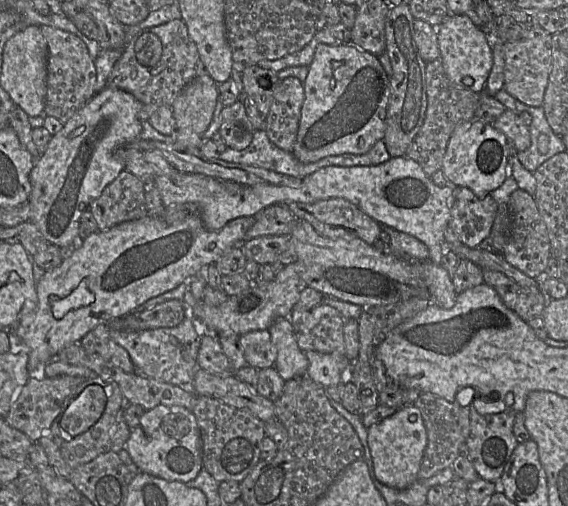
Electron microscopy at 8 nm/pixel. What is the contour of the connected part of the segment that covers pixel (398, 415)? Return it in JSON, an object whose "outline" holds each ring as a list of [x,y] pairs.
{"outline":[[[404,405],[393,415],[368,428],[374,473],[383,484],[405,489],[418,480],[418,472],[427,447],[428,435],[420,410],[414,405]]]}

